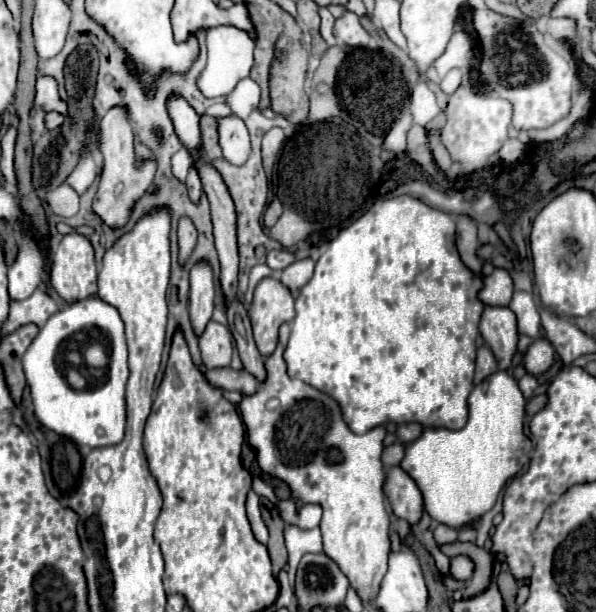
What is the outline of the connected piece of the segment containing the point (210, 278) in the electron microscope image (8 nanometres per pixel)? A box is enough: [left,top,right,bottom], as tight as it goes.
[190,260,214,336]

